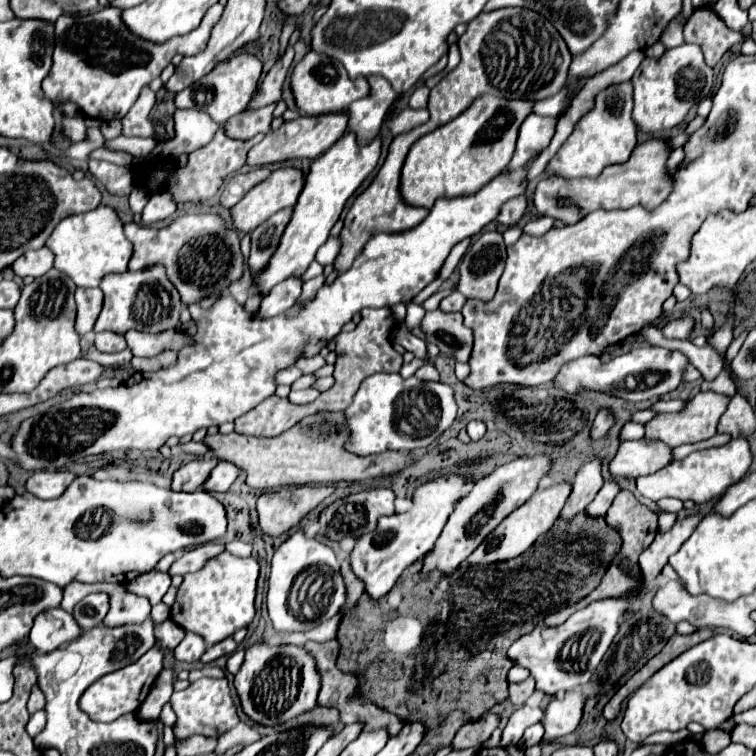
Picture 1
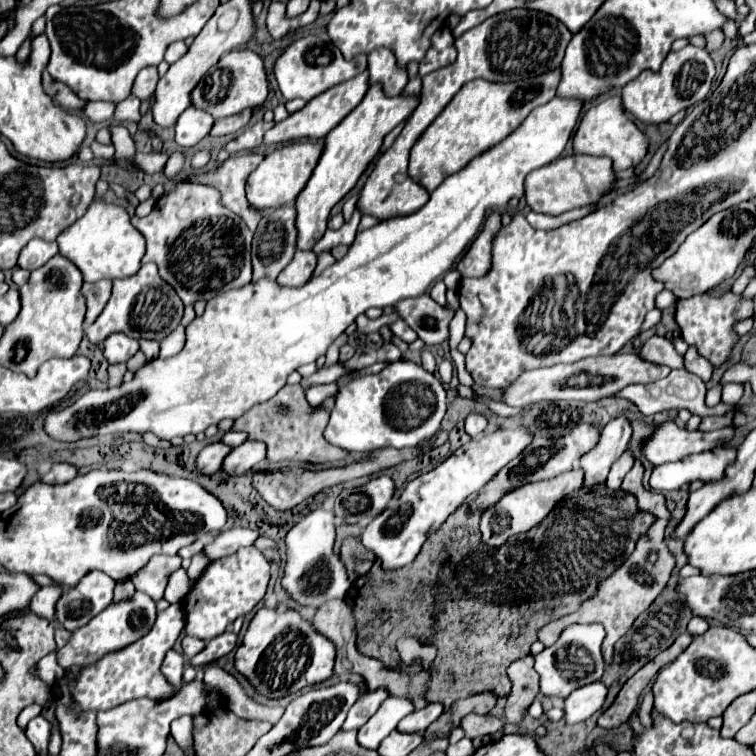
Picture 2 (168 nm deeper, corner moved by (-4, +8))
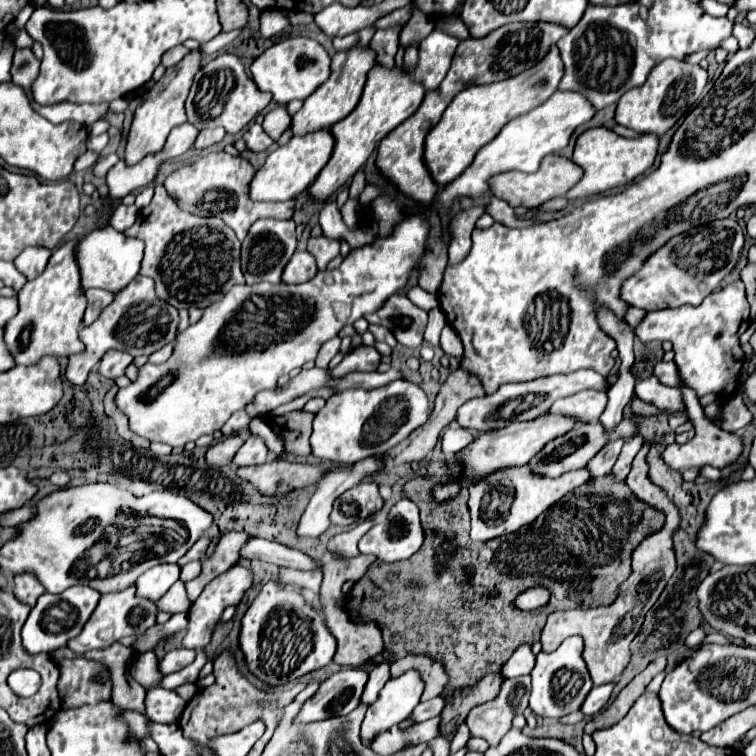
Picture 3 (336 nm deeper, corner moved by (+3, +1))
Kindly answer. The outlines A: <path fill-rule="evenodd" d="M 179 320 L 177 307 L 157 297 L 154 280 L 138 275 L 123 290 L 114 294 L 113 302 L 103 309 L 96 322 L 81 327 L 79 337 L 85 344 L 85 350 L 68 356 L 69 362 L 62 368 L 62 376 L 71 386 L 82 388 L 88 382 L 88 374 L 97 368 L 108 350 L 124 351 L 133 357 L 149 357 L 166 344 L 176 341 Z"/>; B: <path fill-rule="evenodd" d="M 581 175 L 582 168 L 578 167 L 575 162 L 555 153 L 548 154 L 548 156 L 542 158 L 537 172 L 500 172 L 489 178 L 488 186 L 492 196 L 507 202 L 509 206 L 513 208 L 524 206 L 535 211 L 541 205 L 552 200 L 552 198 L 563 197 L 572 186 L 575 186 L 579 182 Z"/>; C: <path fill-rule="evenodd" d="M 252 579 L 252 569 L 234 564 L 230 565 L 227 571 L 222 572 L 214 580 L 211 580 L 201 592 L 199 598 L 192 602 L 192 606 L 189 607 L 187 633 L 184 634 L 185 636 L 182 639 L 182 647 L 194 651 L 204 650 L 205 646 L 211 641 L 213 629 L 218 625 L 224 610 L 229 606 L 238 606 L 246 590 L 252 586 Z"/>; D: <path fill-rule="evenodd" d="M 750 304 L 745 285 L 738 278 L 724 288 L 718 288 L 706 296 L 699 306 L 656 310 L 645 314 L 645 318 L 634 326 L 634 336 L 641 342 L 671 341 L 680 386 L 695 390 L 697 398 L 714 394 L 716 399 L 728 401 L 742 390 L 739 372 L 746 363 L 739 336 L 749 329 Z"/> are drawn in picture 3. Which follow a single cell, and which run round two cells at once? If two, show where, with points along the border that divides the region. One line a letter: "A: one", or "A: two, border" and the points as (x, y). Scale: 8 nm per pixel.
A: one
B: one
C: one
D: one

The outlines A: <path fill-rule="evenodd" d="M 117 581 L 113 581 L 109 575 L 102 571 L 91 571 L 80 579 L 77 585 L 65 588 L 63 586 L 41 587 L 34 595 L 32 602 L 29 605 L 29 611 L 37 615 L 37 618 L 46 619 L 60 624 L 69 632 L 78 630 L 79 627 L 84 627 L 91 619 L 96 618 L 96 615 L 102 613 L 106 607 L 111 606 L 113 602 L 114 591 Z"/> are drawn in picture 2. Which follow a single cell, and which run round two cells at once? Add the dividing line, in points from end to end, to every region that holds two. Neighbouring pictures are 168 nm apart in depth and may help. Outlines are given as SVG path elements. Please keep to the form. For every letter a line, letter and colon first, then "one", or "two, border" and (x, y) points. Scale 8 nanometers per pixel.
A: two, border (64, 587), (55, 604), (56, 621)

